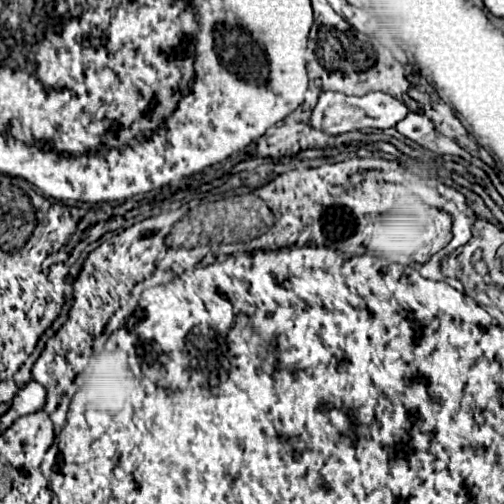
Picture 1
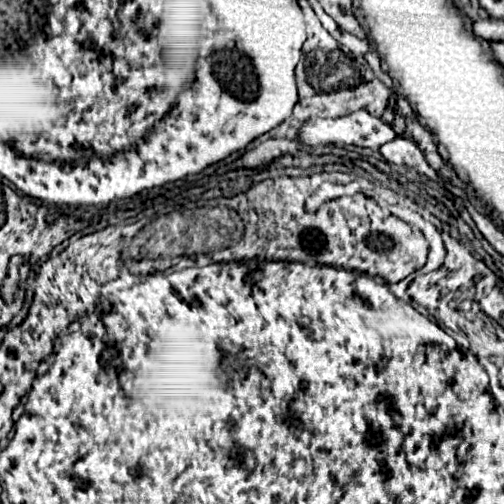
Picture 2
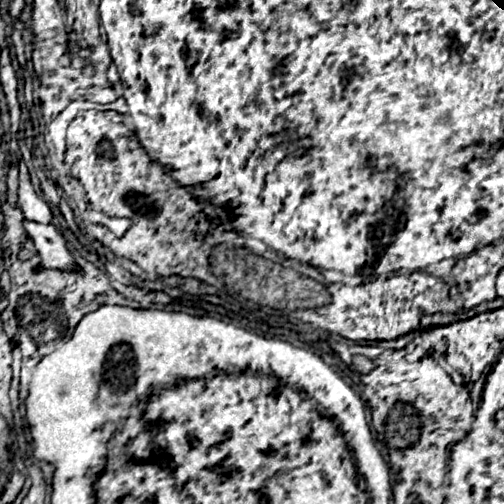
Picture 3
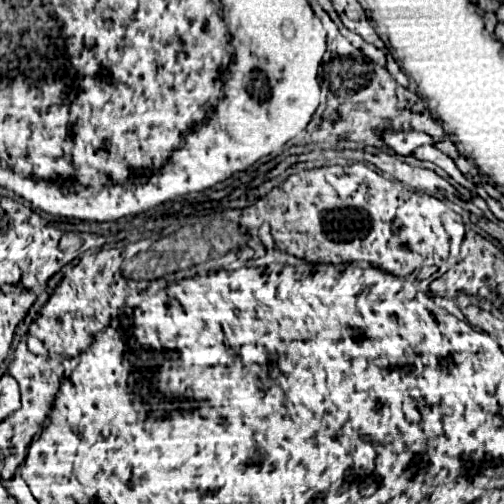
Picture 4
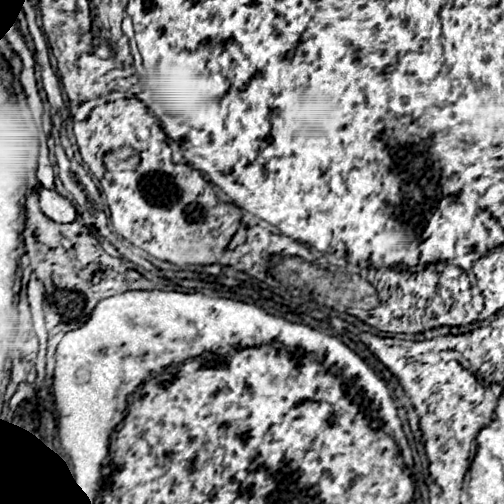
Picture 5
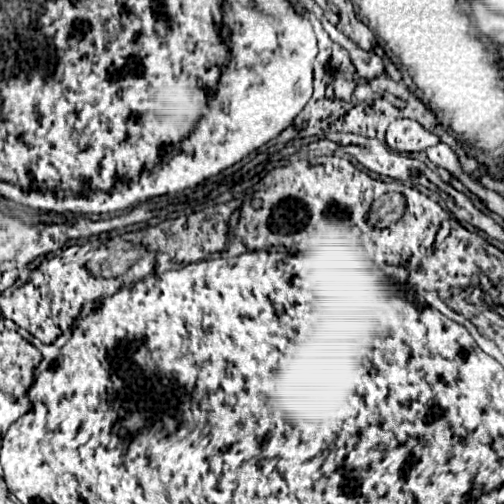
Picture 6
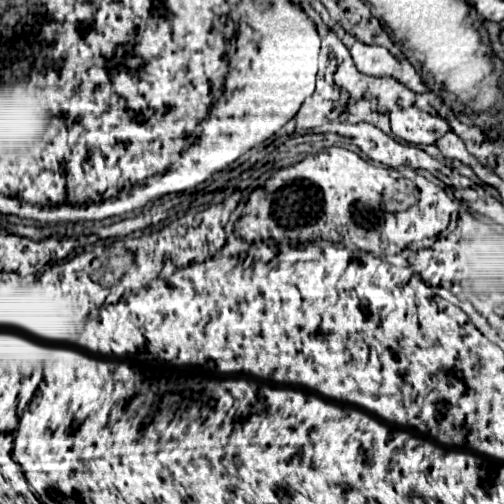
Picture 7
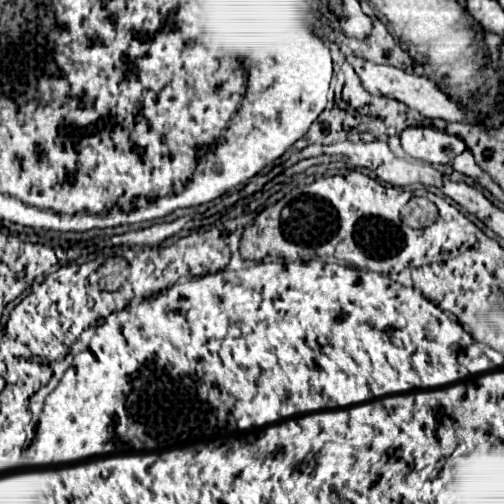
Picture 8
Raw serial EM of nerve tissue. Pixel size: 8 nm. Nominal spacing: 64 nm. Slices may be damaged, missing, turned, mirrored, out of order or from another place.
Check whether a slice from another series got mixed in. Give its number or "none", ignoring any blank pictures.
none

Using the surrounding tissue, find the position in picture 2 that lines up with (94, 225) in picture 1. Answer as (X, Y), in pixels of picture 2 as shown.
(68, 225)

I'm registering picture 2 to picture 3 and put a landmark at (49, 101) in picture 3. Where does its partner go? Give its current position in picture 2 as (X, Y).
(456, 246)

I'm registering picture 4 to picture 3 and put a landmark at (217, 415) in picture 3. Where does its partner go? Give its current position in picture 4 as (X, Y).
(152, 111)

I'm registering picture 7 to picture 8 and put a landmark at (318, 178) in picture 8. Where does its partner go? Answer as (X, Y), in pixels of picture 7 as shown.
(308, 157)

